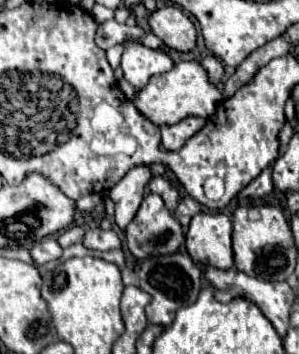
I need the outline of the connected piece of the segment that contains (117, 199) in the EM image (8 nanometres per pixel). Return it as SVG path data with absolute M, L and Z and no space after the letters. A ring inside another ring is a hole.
M137 166L129 170L129 174L109 190L109 198L115 202L115 224L121 230L125 230L127 224L135 218L149 180L149 166Z

